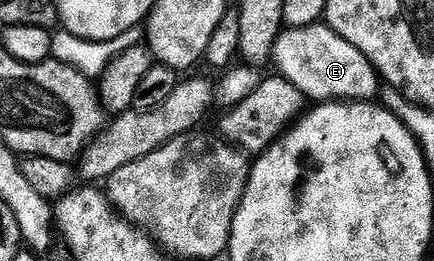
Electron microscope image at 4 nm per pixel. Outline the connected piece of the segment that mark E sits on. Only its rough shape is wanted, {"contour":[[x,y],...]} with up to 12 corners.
{"contour":[[325,24],[278,35],[277,73],[318,104],[366,104],[380,75]]}

